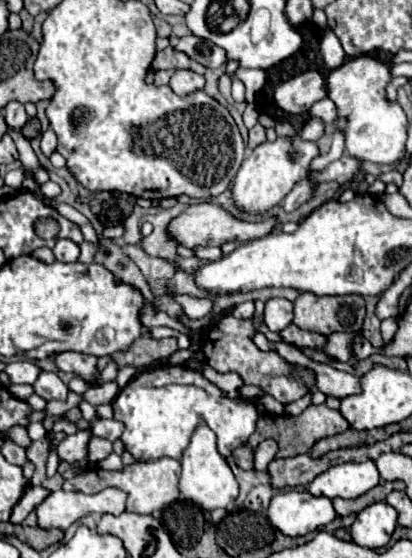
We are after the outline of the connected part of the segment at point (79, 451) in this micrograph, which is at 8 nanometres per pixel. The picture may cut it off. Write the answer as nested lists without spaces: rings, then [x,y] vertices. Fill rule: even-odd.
[[[76,432],[74,436],[66,436],[58,446],[58,458],[60,462],[80,462],[84,464],[86,458],[86,444],[90,440],[90,432]]]

